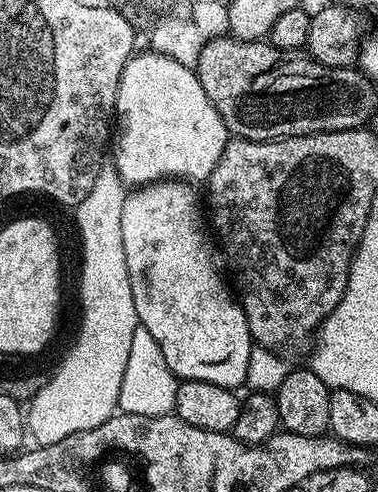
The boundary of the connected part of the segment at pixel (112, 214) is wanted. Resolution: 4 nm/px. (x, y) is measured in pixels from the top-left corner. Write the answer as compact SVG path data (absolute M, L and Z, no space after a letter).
M106 164L96 176L92 192L76 207L78 234L82 237L82 327L78 330L78 343L67 352L58 371L50 374L48 384L37 392L25 411L29 437L34 437L39 446L88 432L118 410L120 380L124 380L124 367L128 365L132 332L140 325L128 280L124 236L120 236L120 216L124 216L127 193L117 170Z

